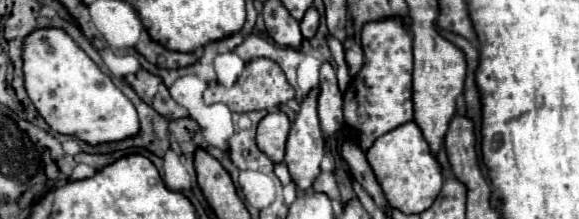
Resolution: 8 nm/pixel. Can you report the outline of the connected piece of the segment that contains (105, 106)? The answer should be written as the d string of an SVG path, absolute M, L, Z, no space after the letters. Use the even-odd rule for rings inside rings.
M53 26L33 30L23 40L23 74L33 106L55 132L77 136L91 146L123 140L139 132L135 106L65 30Z

